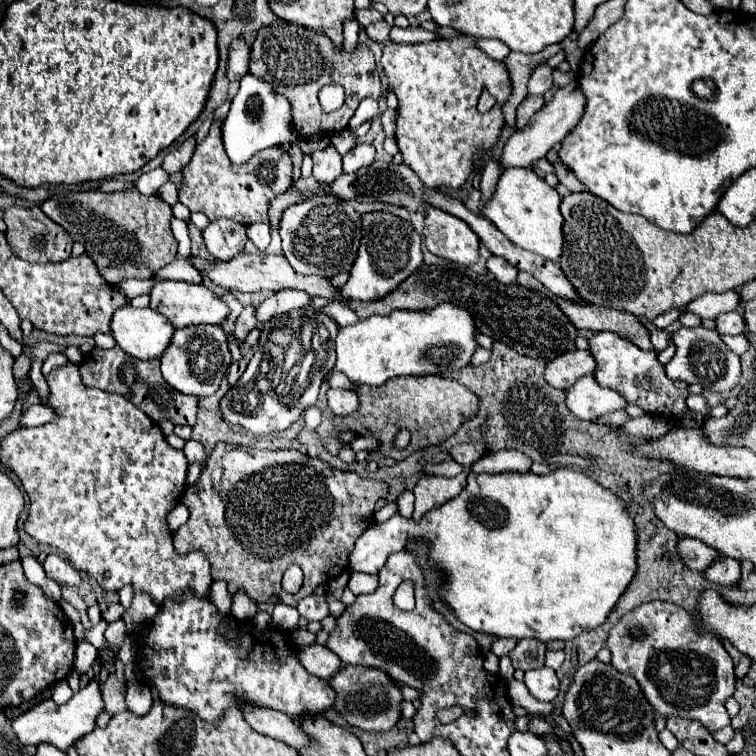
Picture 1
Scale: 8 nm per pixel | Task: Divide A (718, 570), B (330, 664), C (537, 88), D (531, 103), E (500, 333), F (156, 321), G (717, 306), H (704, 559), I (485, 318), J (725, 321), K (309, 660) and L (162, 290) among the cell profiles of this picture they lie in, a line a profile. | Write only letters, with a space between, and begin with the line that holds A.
A
B K
C
D
E I
F
G
H
J
L

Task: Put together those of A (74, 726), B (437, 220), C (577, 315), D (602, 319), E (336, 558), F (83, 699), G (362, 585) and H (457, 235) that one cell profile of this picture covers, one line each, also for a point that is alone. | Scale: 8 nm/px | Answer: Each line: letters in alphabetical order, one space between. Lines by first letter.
A F
B H
C D
E
G

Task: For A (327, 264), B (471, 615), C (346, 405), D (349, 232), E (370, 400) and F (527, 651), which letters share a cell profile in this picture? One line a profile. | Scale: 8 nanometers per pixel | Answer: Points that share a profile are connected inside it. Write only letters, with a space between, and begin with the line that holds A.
A D
B
C
E
F

